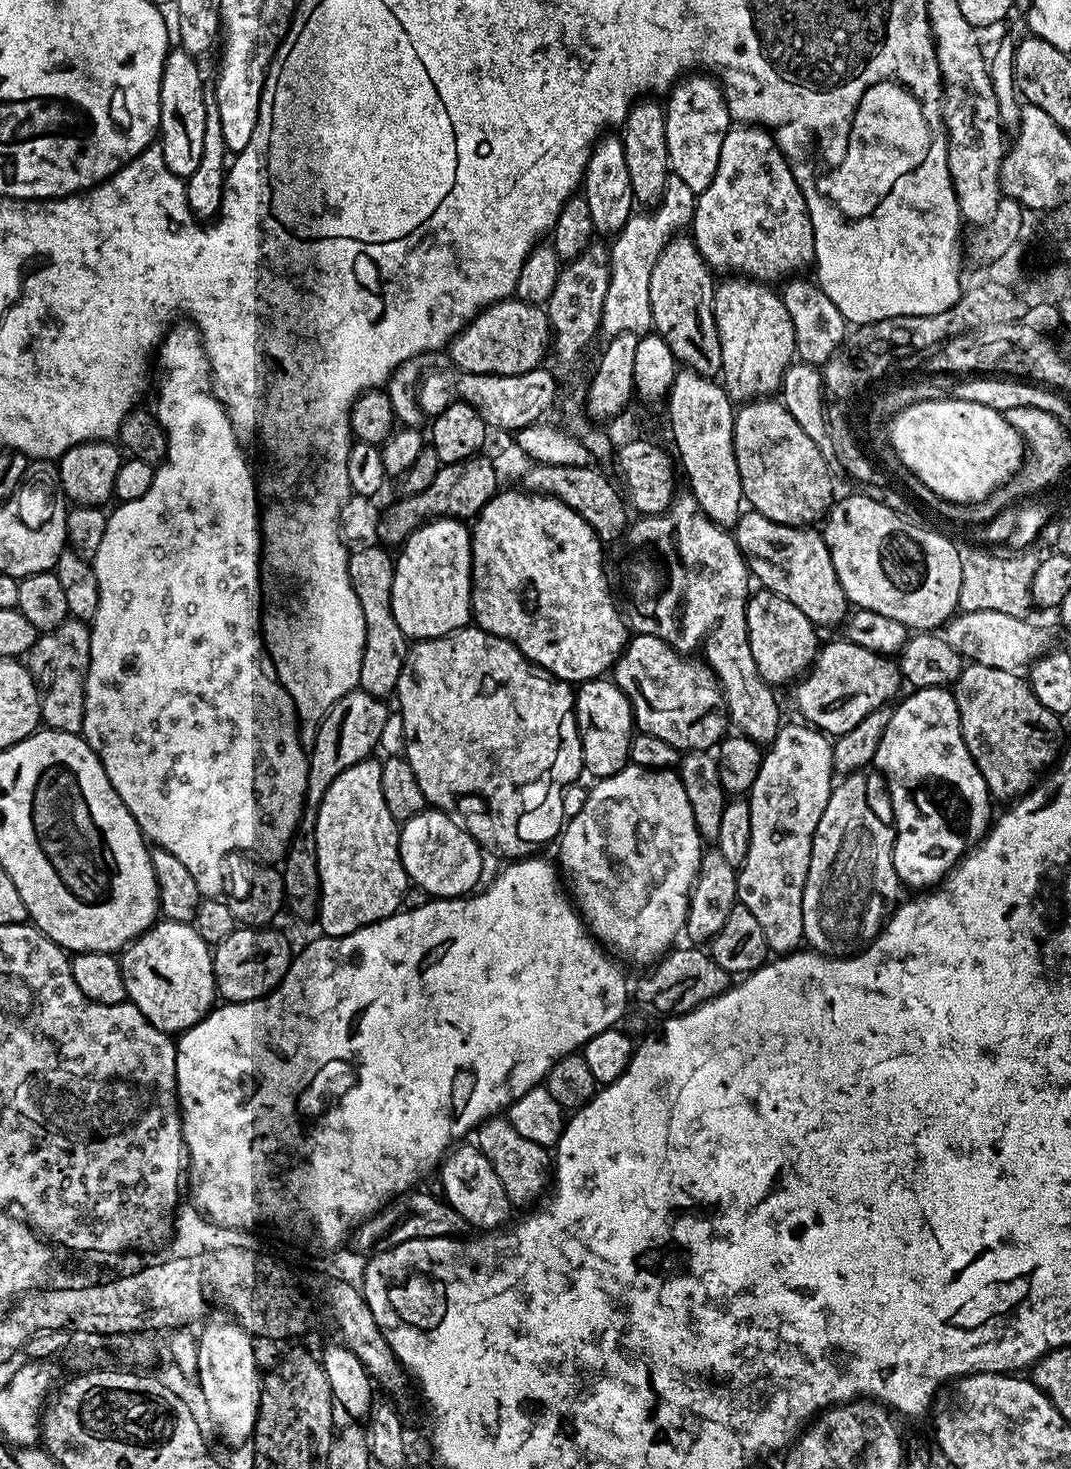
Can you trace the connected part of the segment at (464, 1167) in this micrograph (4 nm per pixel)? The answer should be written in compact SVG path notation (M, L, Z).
M460 1142L440 1162L438 1177L443 1199L451 1208L458 1210L462 1218L476 1230L499 1230L513 1219L514 1206L502 1190L502 1178L494 1174L490 1158L472 1142Z

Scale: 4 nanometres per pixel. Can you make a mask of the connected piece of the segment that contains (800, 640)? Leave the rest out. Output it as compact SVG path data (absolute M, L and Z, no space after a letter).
M756 590L748 597L748 605L746 606L746 630L750 638L750 654L754 654L754 666L758 666L758 674L762 674L765 682L773 686L779 684L791 685L797 678L803 677L804 673L812 666L813 660L816 659L818 651L818 643L816 644L816 632L818 633L817 625L810 622L810 618L806 618L806 614L802 614L802 610L798 610L798 606L794 606L794 602L786 602L786 598L782 598L778 594L767 590Z

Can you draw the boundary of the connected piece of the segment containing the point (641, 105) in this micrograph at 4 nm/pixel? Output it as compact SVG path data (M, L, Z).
M652 98L641 99L628 111L628 117L624 119L622 131L619 133L619 138L624 144L626 168L630 170L632 199L640 206L655 206L660 203L670 175L665 111L663 103L655 104Z

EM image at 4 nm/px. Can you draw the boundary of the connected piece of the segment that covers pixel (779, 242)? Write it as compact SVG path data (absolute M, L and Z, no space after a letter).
M741 123L729 127L726 138L722 138L722 154L718 158L718 170L714 170L714 182L710 182L710 186L706 186L706 190L699 193L696 197L696 209L694 210L694 218L690 225L690 235L695 240L702 258L708 263L708 267L712 269L713 273L716 274L743 274L745 277L761 282L776 282L772 280L784 282L789 278L795 277L797 274L807 273L804 271L807 268L809 271L813 267L816 258L816 251L814 250L814 226L810 222L806 198L802 194L802 190L798 186L798 182L794 178L790 166L786 162L782 150L777 146L776 140L767 128L762 128L755 124Z

